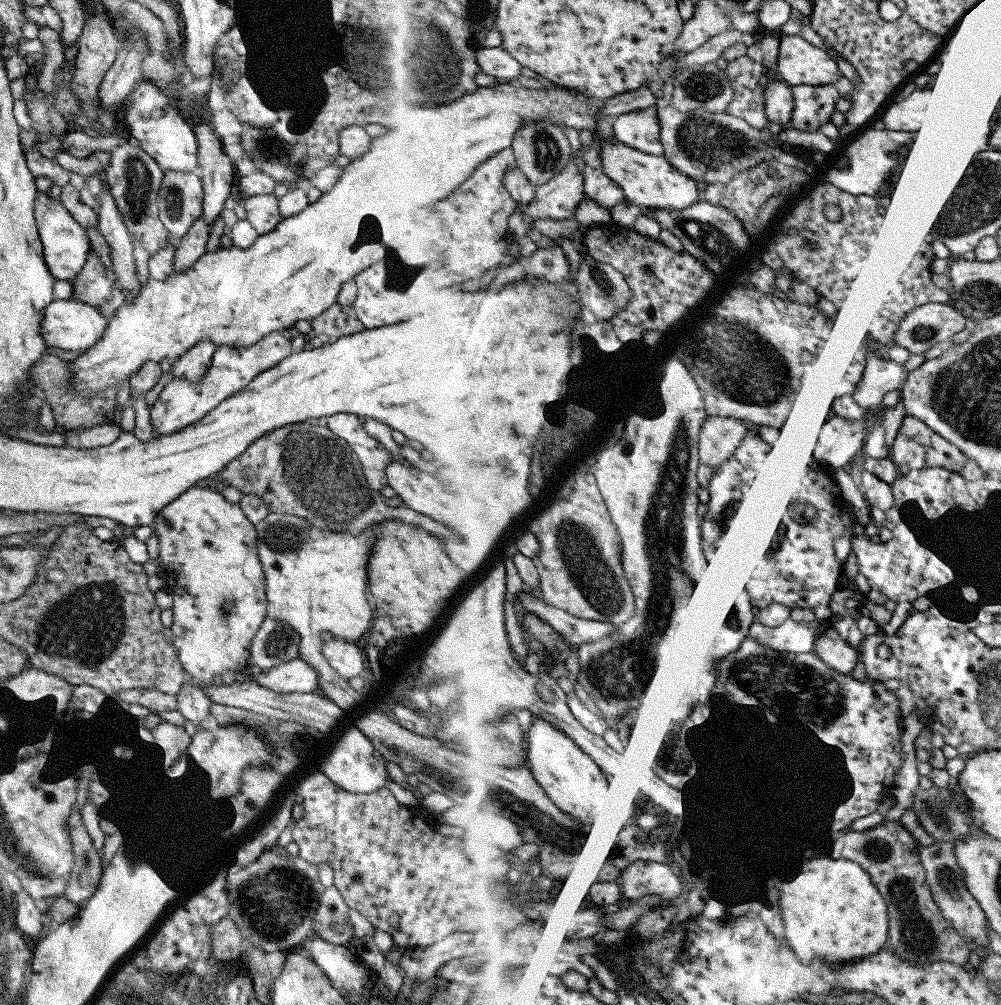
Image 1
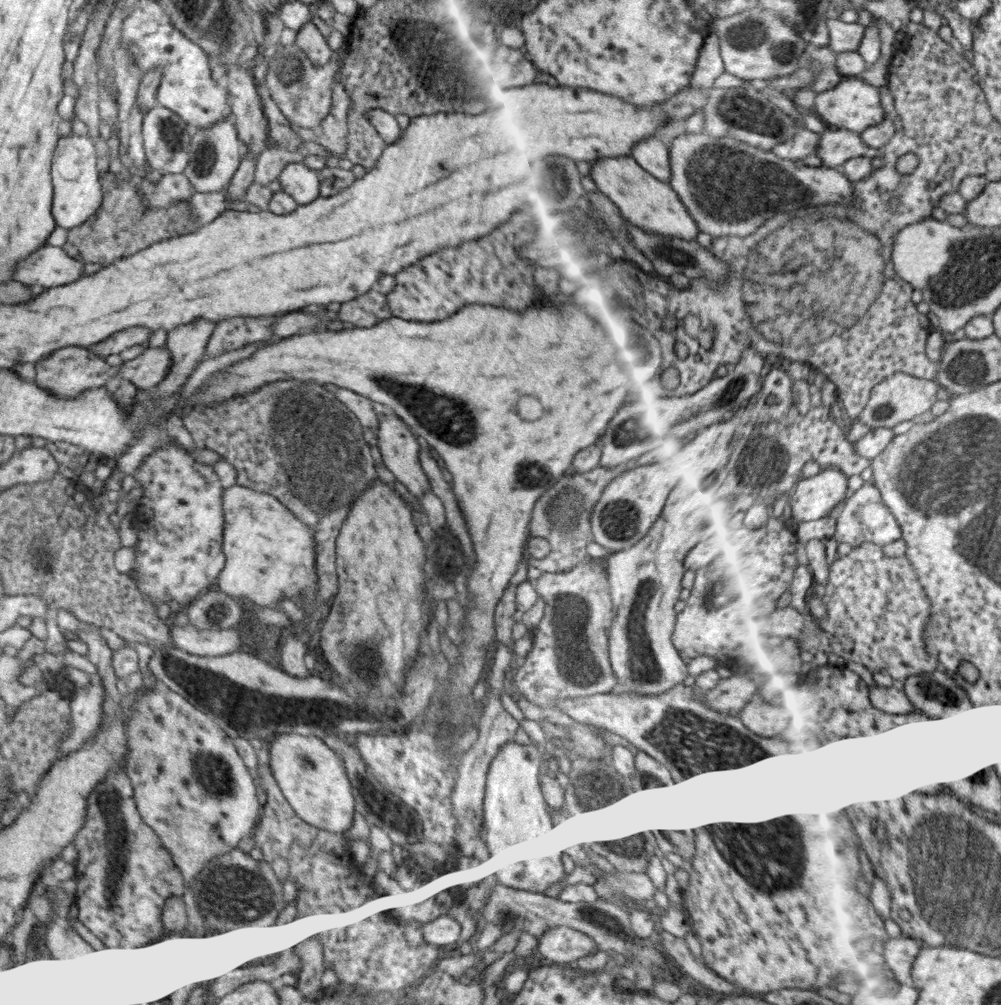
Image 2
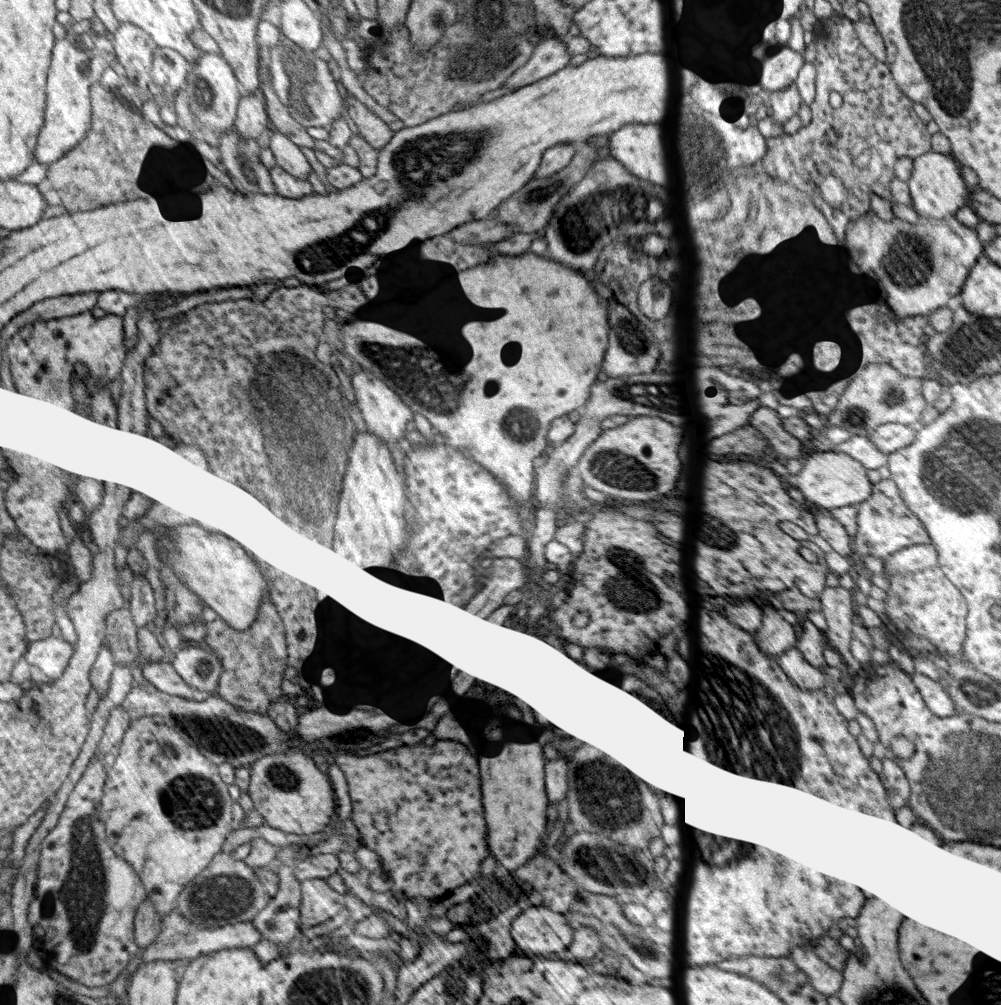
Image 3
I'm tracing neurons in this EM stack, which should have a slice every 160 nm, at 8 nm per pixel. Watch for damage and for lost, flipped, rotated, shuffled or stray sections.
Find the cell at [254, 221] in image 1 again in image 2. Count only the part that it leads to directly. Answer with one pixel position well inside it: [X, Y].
[300, 179]

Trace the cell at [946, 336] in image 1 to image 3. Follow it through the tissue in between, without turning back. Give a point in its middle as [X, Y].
[882, 395]

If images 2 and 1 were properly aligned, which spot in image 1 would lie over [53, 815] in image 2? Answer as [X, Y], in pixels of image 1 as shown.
[142, 892]

